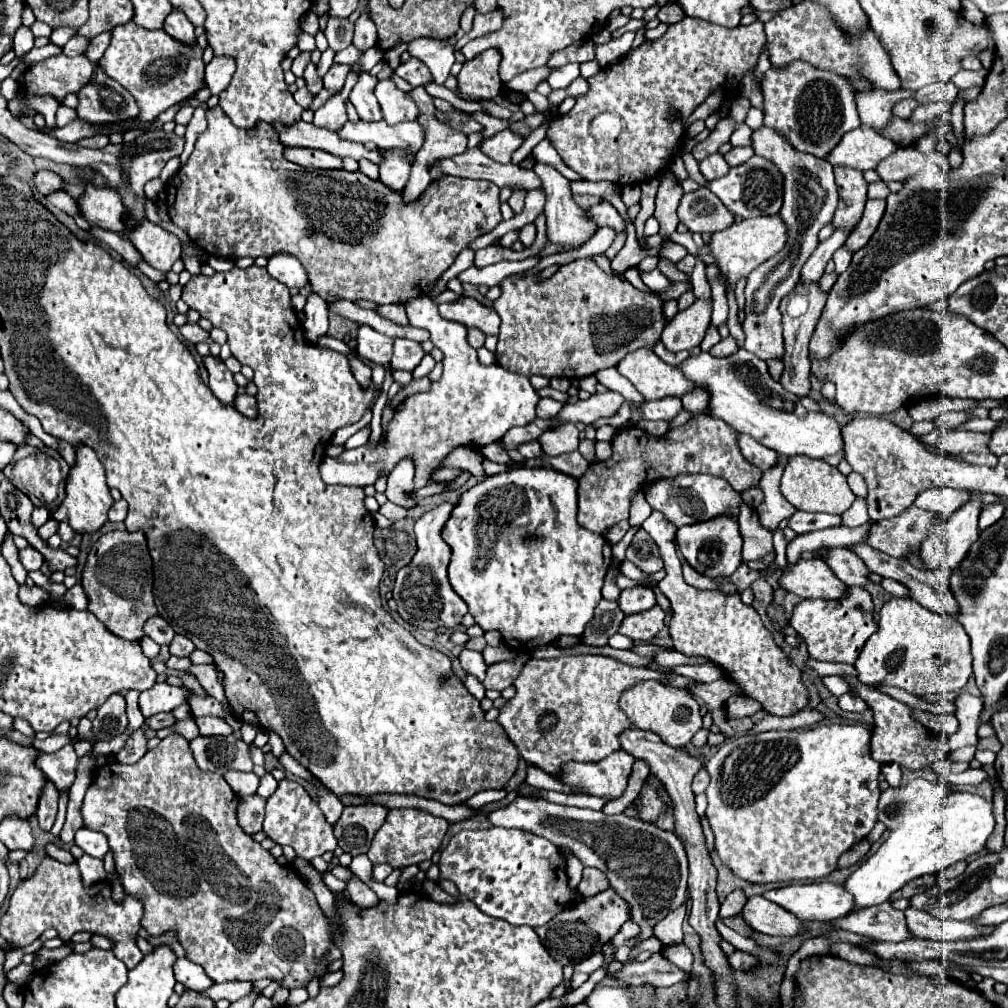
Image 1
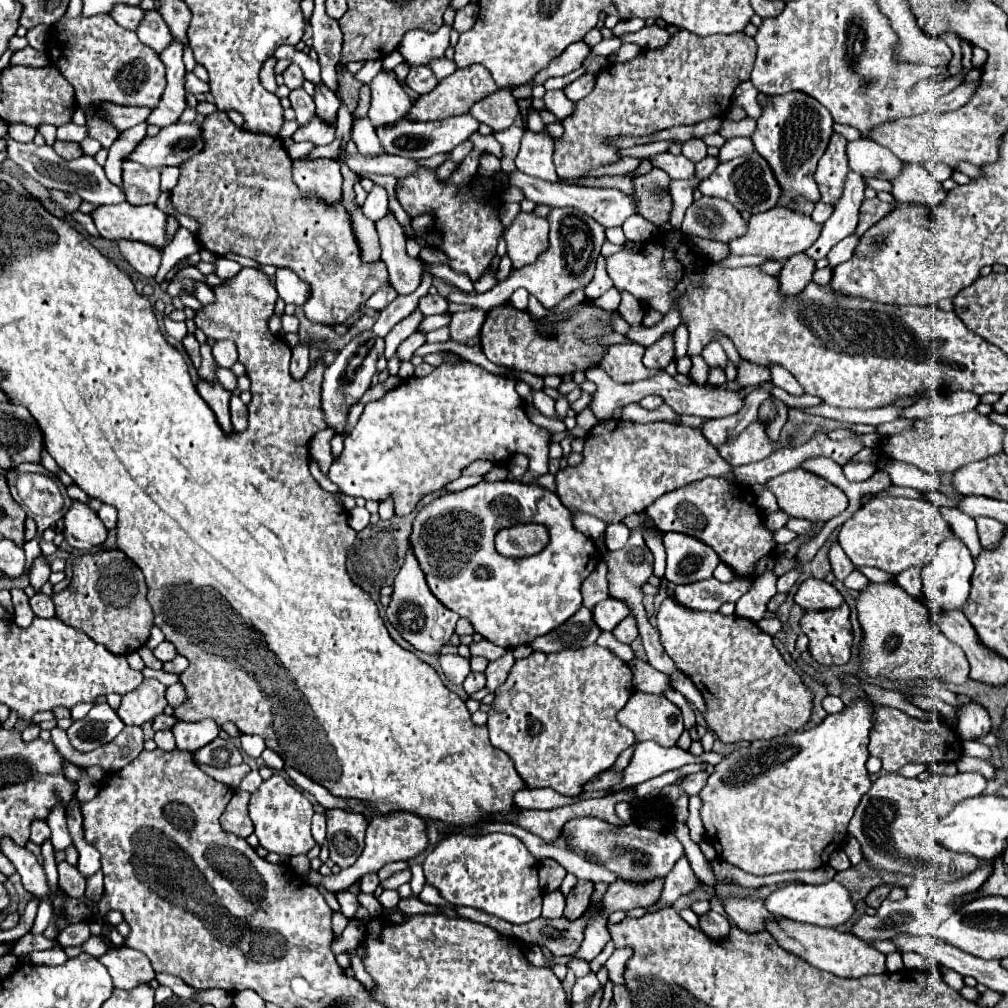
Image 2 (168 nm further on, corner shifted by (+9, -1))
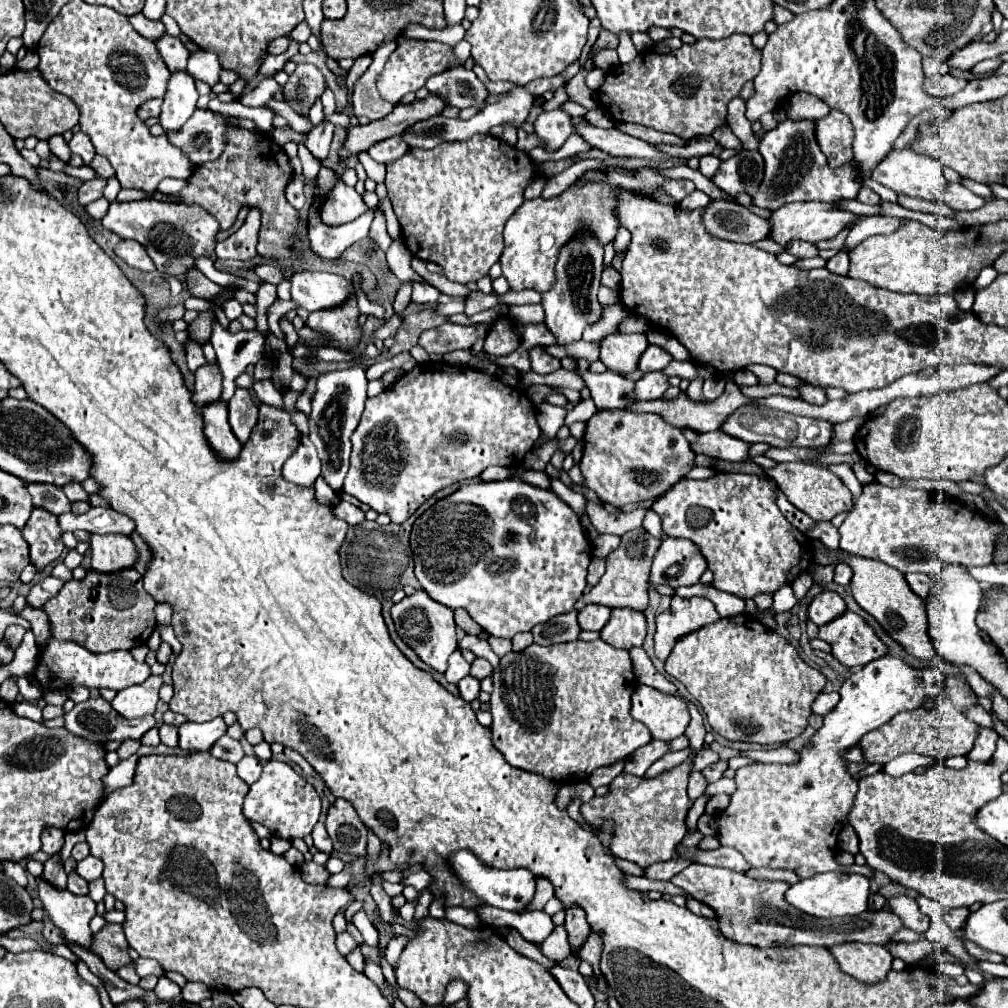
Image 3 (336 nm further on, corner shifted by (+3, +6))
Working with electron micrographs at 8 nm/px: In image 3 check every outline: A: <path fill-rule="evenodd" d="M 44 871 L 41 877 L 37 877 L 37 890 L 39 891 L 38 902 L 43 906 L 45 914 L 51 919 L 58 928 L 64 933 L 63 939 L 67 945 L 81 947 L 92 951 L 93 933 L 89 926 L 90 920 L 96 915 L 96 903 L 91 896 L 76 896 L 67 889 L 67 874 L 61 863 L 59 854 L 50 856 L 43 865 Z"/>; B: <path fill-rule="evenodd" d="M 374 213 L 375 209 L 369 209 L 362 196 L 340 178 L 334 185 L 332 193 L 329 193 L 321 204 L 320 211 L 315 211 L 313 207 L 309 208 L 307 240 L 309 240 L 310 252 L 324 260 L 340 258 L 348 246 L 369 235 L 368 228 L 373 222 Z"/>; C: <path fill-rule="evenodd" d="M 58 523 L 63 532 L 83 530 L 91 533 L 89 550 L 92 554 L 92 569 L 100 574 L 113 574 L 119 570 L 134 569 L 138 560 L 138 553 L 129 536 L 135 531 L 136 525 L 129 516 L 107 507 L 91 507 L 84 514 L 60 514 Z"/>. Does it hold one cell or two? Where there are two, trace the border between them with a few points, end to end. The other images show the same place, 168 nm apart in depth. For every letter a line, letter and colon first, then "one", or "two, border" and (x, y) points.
A: two, border (41, 876), (54, 887), (66, 889)
B: two, border (369, 210), (341, 225), (325, 223), (319, 217), (318, 212)
C: two, border (91, 534), (122, 533), (128, 537)

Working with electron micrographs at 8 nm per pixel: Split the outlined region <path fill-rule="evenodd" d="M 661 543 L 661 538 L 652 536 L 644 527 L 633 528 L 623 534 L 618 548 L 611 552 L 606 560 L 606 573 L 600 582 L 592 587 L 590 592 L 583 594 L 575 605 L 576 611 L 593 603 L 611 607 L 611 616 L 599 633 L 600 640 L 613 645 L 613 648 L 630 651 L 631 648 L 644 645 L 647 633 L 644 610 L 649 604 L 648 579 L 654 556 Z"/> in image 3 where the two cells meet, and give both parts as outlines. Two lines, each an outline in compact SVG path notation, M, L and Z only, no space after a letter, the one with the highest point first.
M644 527L633 528L633 530L623 534L618 548L611 552L606 560L606 573L590 592L583 594L578 599L575 605L576 611L593 603L603 604L611 608L627 607L634 608L636 611L646 610L649 604L648 579L650 568L661 543L661 538L652 536Z
M611 608L611 616L600 632L600 640L613 648L630 651L644 645L647 633L647 620L644 611L634 608Z

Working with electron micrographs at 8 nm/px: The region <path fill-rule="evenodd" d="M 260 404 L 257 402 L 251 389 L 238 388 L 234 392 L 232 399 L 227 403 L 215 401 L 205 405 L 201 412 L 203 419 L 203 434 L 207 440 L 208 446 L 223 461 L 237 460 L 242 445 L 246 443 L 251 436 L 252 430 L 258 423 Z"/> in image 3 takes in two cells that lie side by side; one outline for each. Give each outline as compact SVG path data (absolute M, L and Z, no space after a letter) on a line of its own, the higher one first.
M236 387L232 399L227 402L228 423L239 444L246 443L256 427L259 407L251 389L247 388Z
M208 403L201 415L203 434L210 449L223 461L237 460L243 444L239 444L228 423L227 403Z

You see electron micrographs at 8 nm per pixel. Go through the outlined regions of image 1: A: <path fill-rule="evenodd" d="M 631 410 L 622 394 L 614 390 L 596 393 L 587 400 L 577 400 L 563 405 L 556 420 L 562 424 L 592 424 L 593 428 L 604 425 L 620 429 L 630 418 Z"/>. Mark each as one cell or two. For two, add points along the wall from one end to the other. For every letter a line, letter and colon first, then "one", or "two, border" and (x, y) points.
A: two, border (624, 401), (612, 416), (599, 418), (591, 423)

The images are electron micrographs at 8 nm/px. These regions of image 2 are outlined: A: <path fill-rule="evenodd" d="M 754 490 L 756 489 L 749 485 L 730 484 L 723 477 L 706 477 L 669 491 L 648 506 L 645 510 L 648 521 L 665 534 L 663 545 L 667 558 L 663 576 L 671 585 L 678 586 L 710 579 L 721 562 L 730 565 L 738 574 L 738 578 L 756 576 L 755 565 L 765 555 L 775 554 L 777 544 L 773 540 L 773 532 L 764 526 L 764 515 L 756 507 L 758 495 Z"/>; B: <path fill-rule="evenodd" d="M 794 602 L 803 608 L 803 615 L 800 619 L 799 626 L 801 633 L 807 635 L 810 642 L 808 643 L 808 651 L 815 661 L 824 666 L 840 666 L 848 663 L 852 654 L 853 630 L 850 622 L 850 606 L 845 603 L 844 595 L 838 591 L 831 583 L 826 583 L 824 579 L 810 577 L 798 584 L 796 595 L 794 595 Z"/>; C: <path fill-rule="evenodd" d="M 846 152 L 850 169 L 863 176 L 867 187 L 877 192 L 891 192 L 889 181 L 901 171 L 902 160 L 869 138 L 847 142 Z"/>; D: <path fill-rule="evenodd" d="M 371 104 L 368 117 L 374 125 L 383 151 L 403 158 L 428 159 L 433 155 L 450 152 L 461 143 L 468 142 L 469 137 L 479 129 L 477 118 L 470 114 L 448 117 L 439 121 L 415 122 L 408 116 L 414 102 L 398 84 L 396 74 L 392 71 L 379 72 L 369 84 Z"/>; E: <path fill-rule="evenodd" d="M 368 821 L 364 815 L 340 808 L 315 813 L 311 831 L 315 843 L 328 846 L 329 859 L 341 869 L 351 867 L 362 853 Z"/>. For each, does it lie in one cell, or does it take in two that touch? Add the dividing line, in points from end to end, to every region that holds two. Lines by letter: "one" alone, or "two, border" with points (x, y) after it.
A: two, border (664, 533), (674, 530), (699, 538), (717, 554), (721, 561)
B: two, border (844, 602), (830, 609), (803, 610)
C: two, border (863, 177), (876, 176), (888, 181)
D: two, border (408, 117), (387, 122), (375, 128)
E: two, border (325, 813), (326, 828), (325, 843)

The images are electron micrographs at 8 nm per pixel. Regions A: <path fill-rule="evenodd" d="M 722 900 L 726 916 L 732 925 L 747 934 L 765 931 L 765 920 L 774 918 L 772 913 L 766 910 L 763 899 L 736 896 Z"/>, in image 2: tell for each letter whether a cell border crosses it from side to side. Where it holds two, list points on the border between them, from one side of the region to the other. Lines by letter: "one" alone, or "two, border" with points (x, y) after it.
A: one

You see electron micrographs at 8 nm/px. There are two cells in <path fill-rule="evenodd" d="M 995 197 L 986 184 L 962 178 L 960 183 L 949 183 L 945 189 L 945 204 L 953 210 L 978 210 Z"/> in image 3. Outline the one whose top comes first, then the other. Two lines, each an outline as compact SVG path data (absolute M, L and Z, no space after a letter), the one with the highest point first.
M962 178L960 180L960 183L964 186L966 186L970 191L974 192L981 198L985 198L986 200L992 200L995 197L991 187L986 184L982 184L979 182L974 182L973 180Z
M949 183L945 189L945 204L953 210L978 210L987 203L961 183Z

